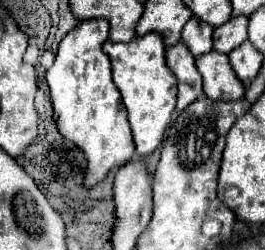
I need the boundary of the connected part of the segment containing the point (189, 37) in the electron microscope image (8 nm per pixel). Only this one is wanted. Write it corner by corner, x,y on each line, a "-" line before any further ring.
191,16
183,28
183,42
189,46
193,56
201,56
213,48
213,26

